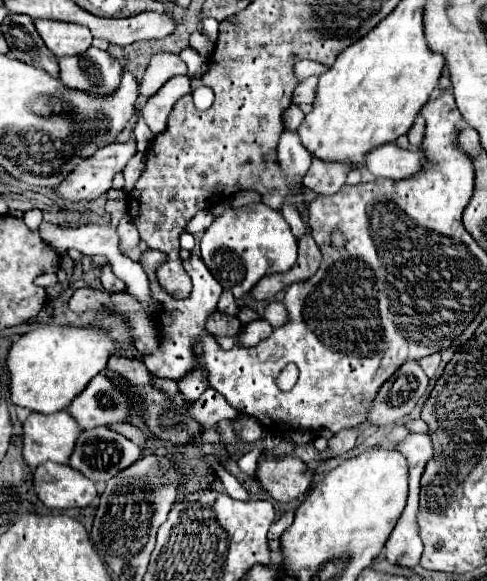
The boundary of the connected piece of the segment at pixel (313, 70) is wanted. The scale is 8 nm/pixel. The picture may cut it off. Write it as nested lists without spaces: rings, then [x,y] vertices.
[[[300,60],[294,66],[294,76],[298,78],[298,82],[304,82],[310,76],[322,76],[326,70],[328,70],[328,66],[324,66],[324,64],[318,64],[318,62],[312,62],[312,60]]]

